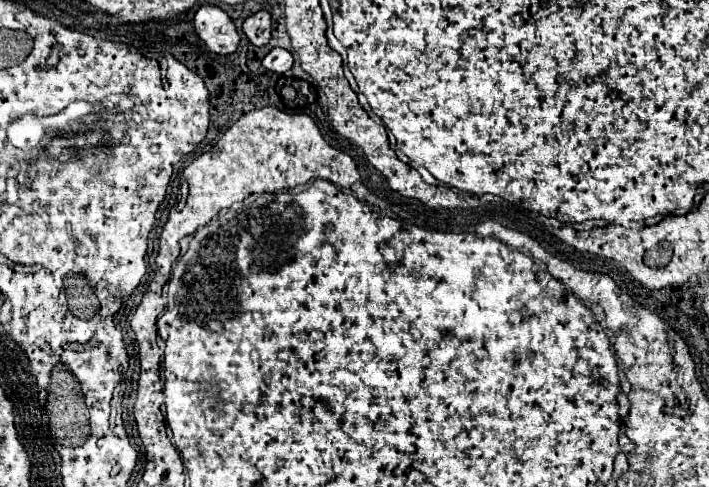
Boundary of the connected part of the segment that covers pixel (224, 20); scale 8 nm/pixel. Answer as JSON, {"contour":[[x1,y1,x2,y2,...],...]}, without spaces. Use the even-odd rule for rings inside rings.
{"contour":[[203,4,193,18,199,38,207,44,209,52,231,54,239,46,239,32,235,22,225,10,215,4]]}

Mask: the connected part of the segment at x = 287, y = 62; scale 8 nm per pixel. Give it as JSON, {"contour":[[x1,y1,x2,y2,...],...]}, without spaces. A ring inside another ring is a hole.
{"contour":[[273,48,265,58,263,58,263,66,271,72,277,74,285,74,287,70,291,70,293,66,293,54,285,48]]}

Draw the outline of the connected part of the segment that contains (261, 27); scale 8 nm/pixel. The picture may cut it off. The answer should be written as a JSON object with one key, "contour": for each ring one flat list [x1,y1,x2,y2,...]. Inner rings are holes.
{"contour":[[259,10,243,22,243,32,255,46,265,46,271,38,271,14,269,10]]}

